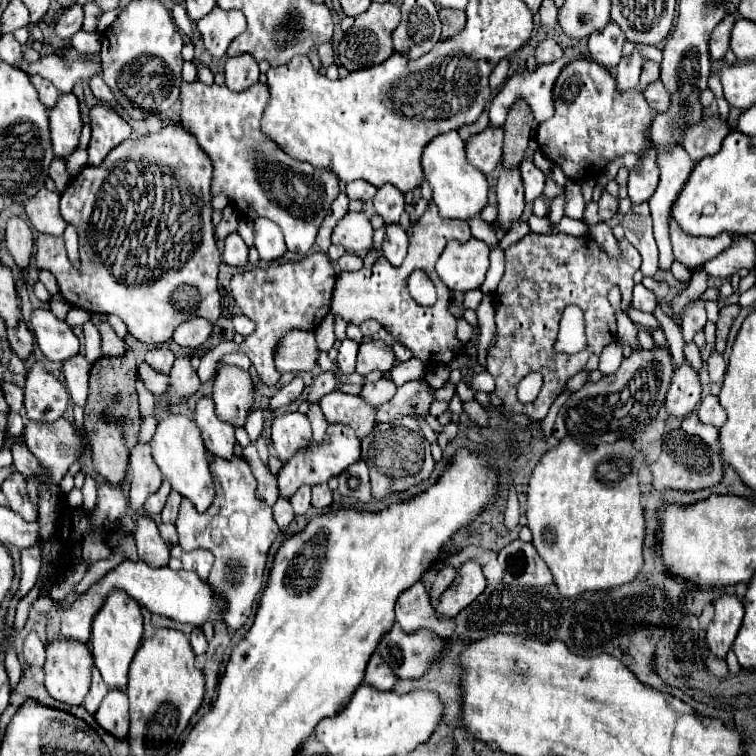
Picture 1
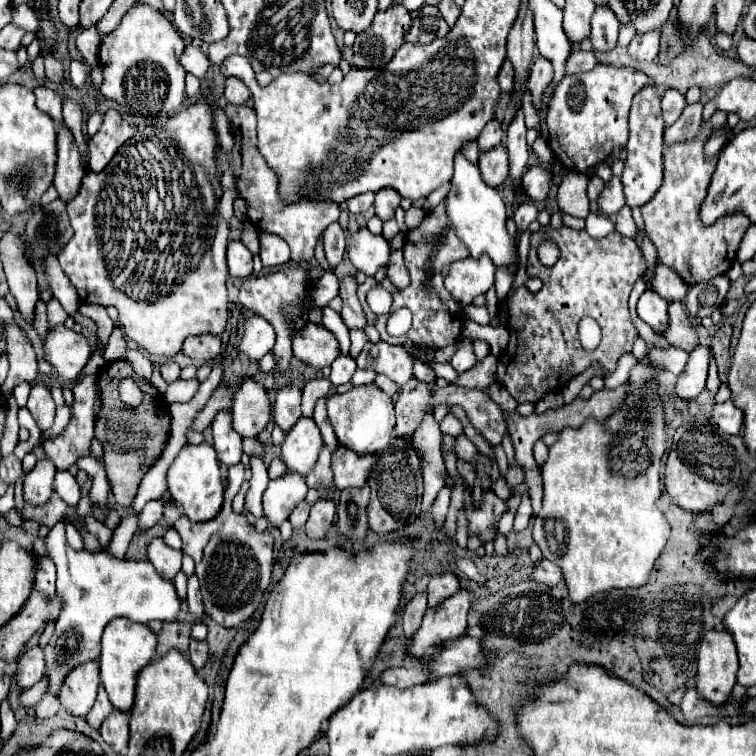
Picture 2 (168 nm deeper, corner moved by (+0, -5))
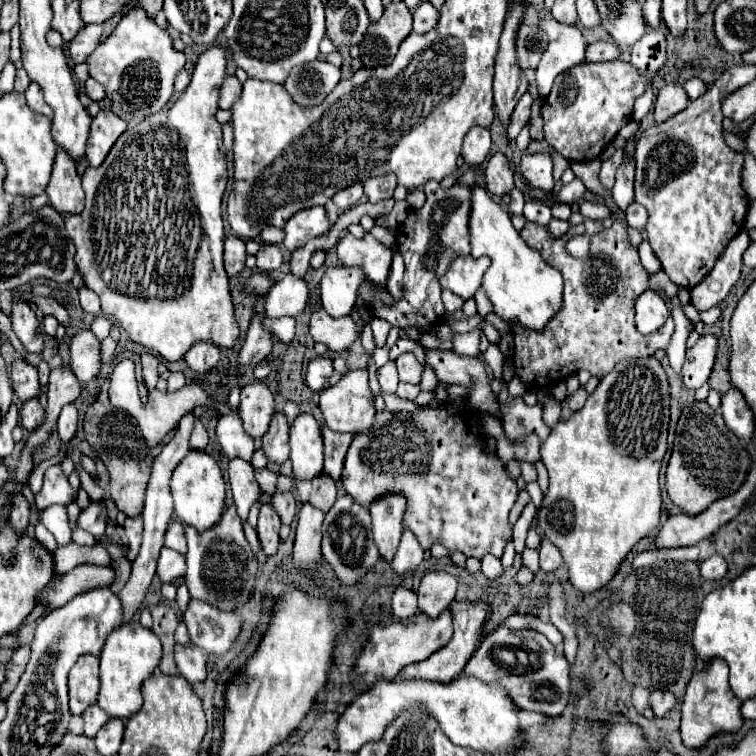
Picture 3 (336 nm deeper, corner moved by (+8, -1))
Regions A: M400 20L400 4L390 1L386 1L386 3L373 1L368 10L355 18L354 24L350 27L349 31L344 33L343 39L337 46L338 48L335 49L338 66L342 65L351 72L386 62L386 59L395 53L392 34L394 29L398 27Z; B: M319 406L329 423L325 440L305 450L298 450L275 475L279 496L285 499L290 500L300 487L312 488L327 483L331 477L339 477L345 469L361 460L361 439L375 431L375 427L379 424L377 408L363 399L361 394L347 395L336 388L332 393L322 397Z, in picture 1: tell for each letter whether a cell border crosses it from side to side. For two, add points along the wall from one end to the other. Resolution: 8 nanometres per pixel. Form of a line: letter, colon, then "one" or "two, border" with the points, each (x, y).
A: one
B: two, border (329, 424), (346, 424), (360, 439)

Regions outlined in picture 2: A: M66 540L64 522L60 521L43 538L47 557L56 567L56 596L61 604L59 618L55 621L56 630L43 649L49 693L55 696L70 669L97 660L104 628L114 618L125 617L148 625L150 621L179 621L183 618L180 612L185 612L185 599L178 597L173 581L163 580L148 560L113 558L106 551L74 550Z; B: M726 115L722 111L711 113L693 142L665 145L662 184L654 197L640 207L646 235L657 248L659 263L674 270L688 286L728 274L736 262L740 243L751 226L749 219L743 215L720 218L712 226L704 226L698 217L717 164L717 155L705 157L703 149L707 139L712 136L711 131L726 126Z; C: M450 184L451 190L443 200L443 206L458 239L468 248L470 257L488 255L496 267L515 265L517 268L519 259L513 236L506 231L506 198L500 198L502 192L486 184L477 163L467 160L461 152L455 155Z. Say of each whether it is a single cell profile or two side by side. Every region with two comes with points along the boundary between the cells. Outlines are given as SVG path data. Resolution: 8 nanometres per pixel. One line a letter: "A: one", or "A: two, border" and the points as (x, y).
A: one
B: one
C: one

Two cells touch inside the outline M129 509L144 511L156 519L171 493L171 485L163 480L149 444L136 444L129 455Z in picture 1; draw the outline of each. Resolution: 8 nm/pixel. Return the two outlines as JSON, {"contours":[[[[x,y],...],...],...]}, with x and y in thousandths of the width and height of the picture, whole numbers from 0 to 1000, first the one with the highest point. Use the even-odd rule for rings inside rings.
{"contours":[[[[180,587],[171,602],[171,673],[189,675],[190,664],[214,643],[216,628],[206,615],[197,587]]],[[[216,636],[214,643],[209,646],[209,649],[193,660],[188,676],[190,676],[198,685],[209,685],[210,679],[213,679],[214,672],[217,672],[217,667],[221,663],[222,653],[225,652],[225,639]]]]}

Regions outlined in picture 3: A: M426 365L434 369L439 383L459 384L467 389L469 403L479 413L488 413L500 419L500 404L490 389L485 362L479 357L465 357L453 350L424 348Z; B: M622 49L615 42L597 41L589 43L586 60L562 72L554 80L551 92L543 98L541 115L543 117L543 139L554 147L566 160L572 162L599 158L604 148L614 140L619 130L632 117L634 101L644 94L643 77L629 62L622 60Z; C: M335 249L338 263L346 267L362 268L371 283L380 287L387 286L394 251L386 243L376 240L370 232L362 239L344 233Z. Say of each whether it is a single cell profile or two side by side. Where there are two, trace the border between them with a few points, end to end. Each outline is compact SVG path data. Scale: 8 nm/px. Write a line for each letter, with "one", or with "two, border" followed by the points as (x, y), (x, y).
A: one
B: two, border (621, 60), (602, 61), (584, 61)
C: one

